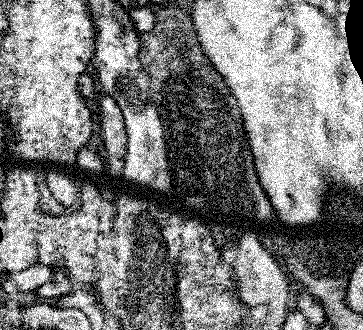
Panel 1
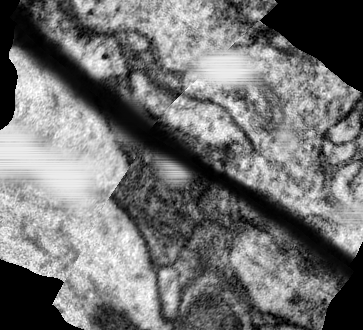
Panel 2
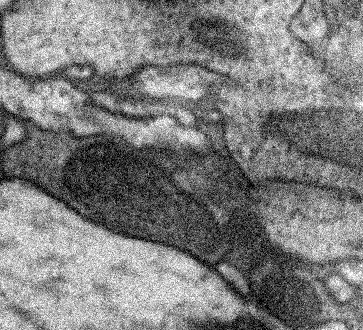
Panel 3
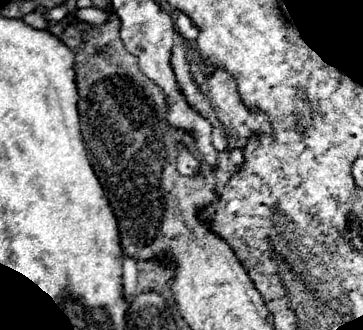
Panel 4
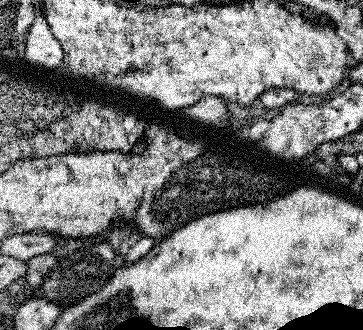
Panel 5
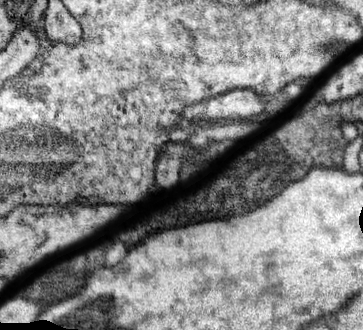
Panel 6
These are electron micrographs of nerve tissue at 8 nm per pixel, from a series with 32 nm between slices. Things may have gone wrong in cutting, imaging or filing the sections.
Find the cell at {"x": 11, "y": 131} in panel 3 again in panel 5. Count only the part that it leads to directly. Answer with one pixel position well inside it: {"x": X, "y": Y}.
{"x": 351, "y": 165}

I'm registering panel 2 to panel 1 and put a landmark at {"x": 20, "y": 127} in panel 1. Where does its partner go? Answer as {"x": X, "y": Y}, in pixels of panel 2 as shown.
{"x": 207, "y": 8}

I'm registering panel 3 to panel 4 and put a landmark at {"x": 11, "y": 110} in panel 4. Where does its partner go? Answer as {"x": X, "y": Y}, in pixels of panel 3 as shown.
{"x": 30, "y": 261}

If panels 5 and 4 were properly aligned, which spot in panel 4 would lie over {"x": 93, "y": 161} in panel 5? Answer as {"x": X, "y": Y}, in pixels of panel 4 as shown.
{"x": 226, "y": 258}

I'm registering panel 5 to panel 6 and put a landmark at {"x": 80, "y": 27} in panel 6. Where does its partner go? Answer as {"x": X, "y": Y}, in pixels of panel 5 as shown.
{"x": 62, "y": 49}

